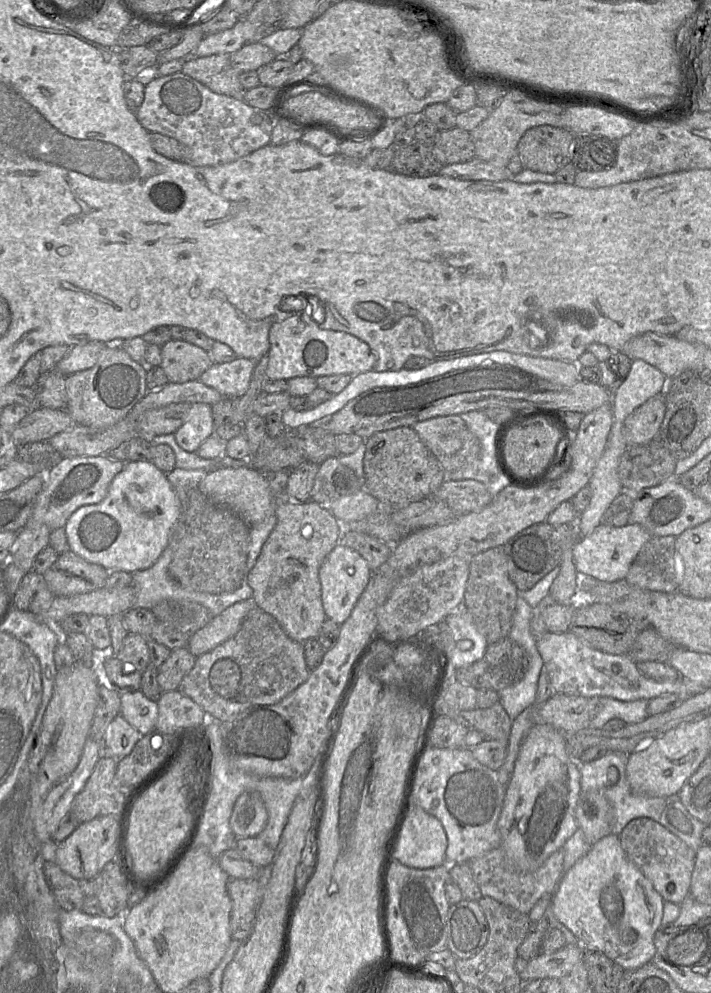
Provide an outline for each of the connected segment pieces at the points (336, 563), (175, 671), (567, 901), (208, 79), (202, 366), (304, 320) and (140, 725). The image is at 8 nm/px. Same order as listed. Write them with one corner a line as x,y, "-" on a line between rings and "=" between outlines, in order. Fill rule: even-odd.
340,542
331,550
319,569
322,604
327,619
342,624
349,617
371,574
366,560
357,551
=
187,647
171,650
170,656
157,668
157,681
163,692
178,690
197,657
=
609,834
593,844
586,855
579,859
567,872
563,874
558,883
557,889
552,896
551,907
556,918
573,932
584,950
602,952
607,957
621,965
625,970
634,970
642,967
647,963
652,962
652,959
656,952
656,948
654,945
654,936
661,926
664,902
665,901
663,900
662,896
656,891
652,882
627,857
621,846
619,835
=
214,54
211,56
206,57
187,57
187,58
180,58
180,59
186,59
185,64
182,68
182,73
190,76
191,78
197,80
204,86
206,86
208,89
210,89
212,92
216,94
221,94
225,96
229,96
232,98
242,98
242,95
244,93
244,89
239,81
239,71
237,71
231,64
230,61
230,55
231,54
=
173,340
161,346
161,368
169,383
185,383
199,380
212,365
209,353
202,348
186,342
=
302,312
274,323
269,331
266,376
271,380
289,380
308,376
317,378
334,374
357,375
374,371
376,352
363,340
344,332
321,329
308,313
=
141,691
121,694
120,714
142,735
155,729
158,704

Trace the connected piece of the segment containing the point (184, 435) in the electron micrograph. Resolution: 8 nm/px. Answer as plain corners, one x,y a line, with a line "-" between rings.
205,403
192,404
184,423
174,433
177,444
187,452
196,452
213,435
212,406

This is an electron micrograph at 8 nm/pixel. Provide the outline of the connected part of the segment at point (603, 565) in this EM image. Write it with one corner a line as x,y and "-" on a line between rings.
600,523
591,533
580,537
573,548
573,561
580,574
593,577
602,582
616,582
626,577
630,566
642,546
652,535
639,524
628,524
623,527

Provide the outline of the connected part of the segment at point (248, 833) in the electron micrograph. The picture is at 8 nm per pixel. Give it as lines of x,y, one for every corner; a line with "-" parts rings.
245,791
236,800
230,826
237,838
256,837
264,829
268,812
257,791

